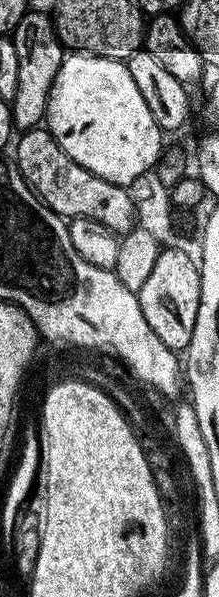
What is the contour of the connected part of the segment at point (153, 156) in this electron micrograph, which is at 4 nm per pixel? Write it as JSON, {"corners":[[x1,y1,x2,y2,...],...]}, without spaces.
{"corners":[[91,54,65,55,50,90,46,127,58,146,62,146,64,153,74,158,78,166,90,170,98,178,106,178,106,182,125,186,131,184,138,175,157,167,166,144,158,122,154,122,154,114,150,114,150,106,146,106,146,98,142,98,134,78,130,78,127,63]]}

